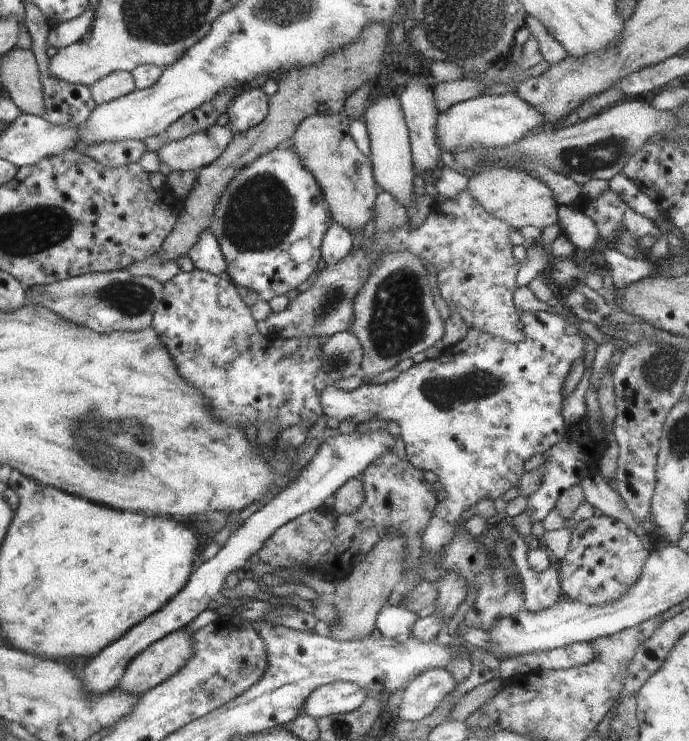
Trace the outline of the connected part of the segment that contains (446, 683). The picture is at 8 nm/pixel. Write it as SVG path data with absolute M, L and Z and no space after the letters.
M434 668L414 677L402 691L398 717L406 721L426 718L456 686L458 682L446 668Z

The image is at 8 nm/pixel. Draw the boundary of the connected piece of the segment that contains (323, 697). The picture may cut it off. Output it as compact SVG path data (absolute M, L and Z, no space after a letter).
M337 682L319 686L308 696L302 710L316 721L334 714L344 714L362 706L369 695L352 682Z

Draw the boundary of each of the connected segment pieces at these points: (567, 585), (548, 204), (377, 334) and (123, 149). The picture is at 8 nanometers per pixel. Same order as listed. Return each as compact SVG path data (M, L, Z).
M594 515L582 520L578 526L571 529L571 535L566 556L558 564L561 592L563 596L588 606L598 606L622 598L628 592L628 588L640 578L644 563L651 553L634 530L630 530L624 522L606 515Z
M485 165L482 171L476 169L475 175L468 182L466 190L484 210L494 214L496 218L506 222L512 228L521 229L524 226L536 226L540 230L559 223L559 204L554 200L548 186L525 170L518 170L507 165Z
M408 248L384 254L354 298L354 322L350 331L363 348L360 375L370 384L380 372L394 368L404 359L424 353L443 337L445 321L434 306L432 272Z
M136 139L114 140L114 142L96 142L91 146L77 144L75 149L86 156L92 157L102 166L126 166L138 163L147 151L144 141Z

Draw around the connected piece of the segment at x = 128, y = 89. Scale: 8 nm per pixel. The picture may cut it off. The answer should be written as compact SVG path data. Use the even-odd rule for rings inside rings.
M114 71L89 86L89 88L94 102L99 105L114 102L114 100L130 94L136 89L136 85L131 72Z

